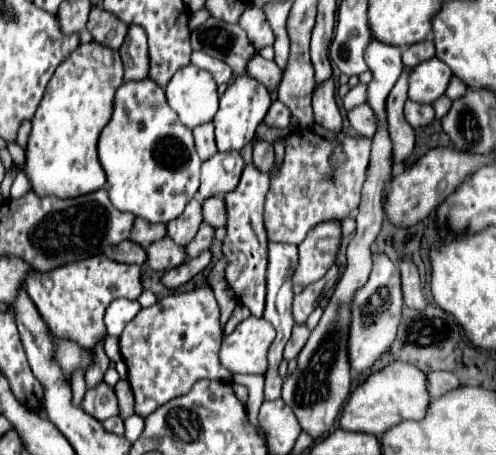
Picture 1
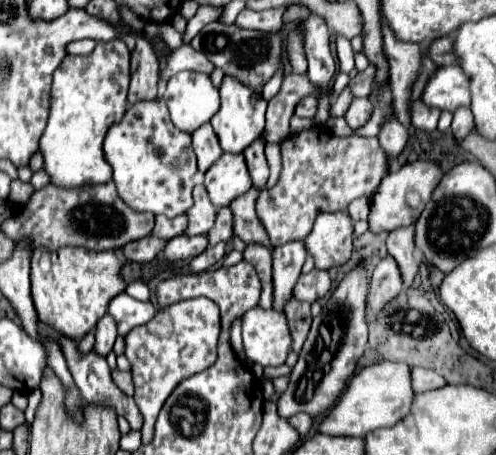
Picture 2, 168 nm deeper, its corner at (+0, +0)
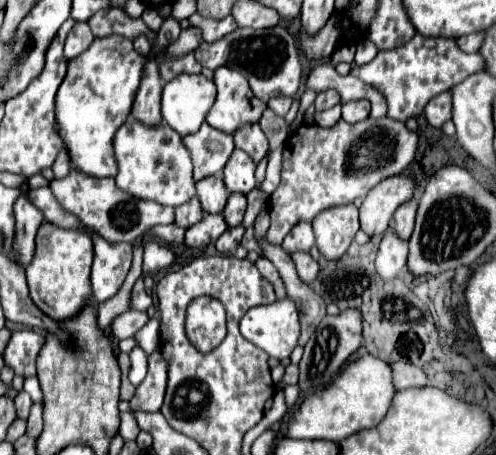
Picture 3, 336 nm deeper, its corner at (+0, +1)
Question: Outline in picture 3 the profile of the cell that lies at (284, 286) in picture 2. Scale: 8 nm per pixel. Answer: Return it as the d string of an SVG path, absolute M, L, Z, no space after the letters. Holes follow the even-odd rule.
M301 222L301 224L297 224L289 232L289 236L285 236L283 248L285 248L287 254L293 254L293 252L309 252L309 248L313 246L313 242L315 242L315 236L313 236L311 224Z

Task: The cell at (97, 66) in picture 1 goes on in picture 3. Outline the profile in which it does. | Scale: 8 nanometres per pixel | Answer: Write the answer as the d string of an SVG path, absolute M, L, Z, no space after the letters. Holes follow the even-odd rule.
M121 36L95 38L89 50L69 60L67 76L55 98L55 122L73 170L97 178L117 174L113 136L131 112L143 74L143 62L145 58L133 50L133 42Z

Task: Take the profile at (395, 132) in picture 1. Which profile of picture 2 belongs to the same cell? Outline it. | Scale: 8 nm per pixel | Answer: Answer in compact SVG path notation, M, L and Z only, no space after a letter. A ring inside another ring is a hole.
M381 13L381 33L383 33L383 55L389 63L389 79L391 79L393 99L397 105L397 115L399 115L399 121L405 127L409 127L409 115L407 115L409 87L417 79L421 47L417 43L399 41L393 29L389 29L389 23L383 13Z

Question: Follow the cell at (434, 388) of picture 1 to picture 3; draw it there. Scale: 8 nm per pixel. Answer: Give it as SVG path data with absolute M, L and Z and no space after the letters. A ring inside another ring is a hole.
M393 362L393 382L397 390L405 390L405 388L417 388L417 386L425 386L427 384L427 374L417 368L415 364L409 362Z

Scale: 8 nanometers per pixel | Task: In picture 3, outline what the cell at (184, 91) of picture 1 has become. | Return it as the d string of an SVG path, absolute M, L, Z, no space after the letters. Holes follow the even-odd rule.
M181 74L163 86L163 120L181 136L195 134L215 104L215 84L203 74Z

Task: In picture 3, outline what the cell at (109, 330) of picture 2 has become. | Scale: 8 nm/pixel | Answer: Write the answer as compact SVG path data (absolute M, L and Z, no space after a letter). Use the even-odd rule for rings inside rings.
M129 310L129 312L123 312L123 314L119 314L117 318L113 318L113 322L111 322L111 334L113 334L113 338L117 338L117 340L123 340L123 338L131 338L133 336L133 332L137 332L143 324L147 324L147 314L145 312L133 312L133 310Z

